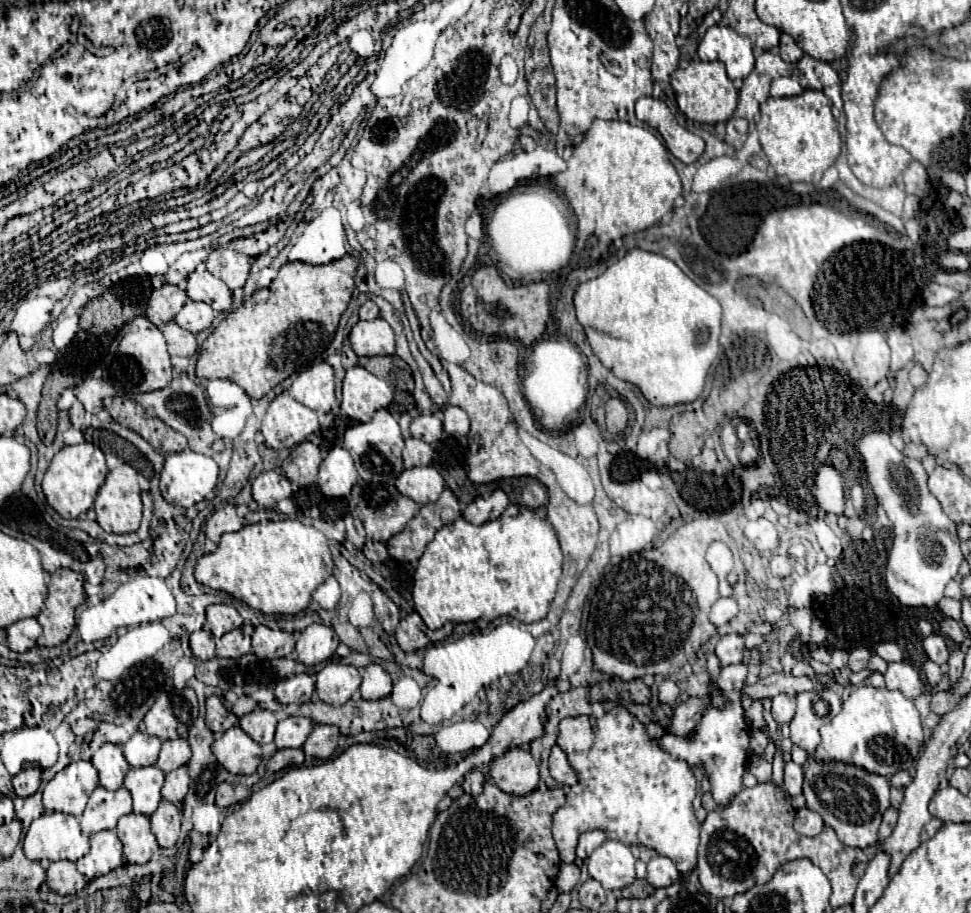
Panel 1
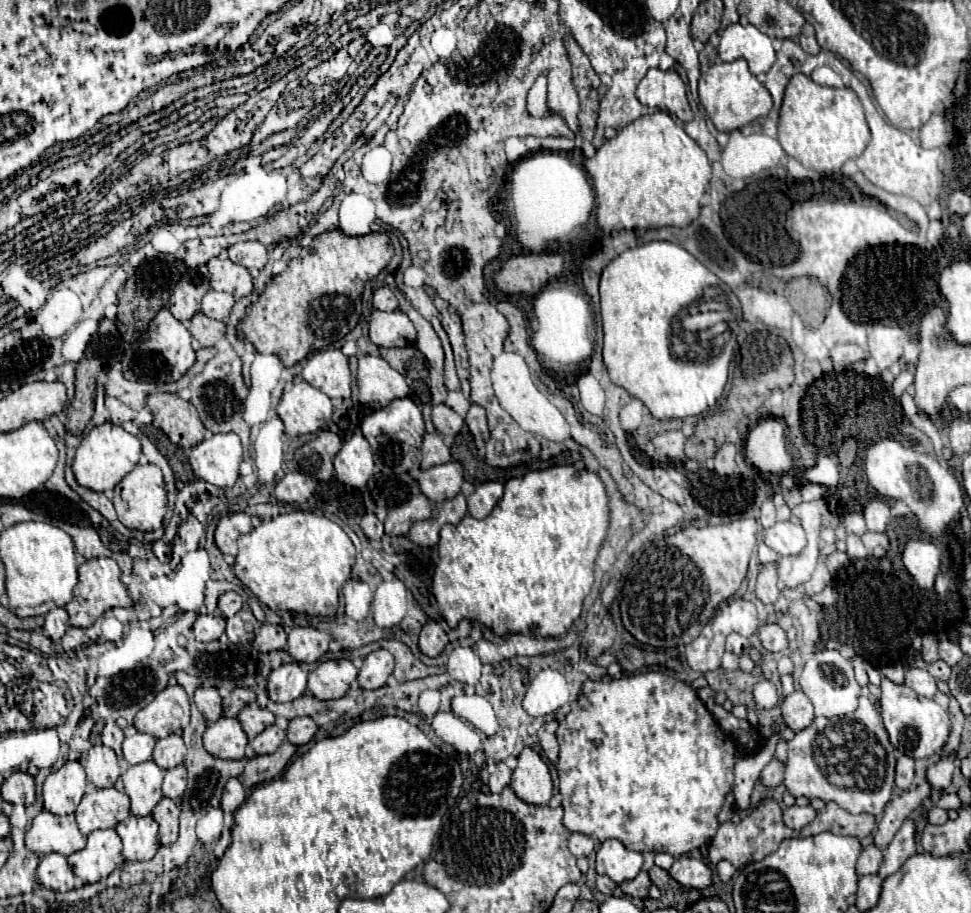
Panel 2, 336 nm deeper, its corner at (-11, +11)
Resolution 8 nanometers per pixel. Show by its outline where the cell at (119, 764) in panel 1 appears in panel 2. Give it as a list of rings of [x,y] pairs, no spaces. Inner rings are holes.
[[[94,745],[84,759],[88,781],[96,787],[112,787],[120,777],[120,759],[106,745]]]

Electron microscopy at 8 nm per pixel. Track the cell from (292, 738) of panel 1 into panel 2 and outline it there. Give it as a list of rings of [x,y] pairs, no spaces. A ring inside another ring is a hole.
[[[270,725],[256,739],[252,739],[250,745],[258,755],[264,755],[264,753],[274,753],[284,739],[286,739],[286,731],[280,729],[278,725]]]

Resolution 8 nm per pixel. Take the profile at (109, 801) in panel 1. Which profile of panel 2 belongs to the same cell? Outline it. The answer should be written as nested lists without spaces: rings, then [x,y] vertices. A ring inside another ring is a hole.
[[[88,785],[86,795],[76,809],[78,827],[84,835],[90,835],[96,829],[112,829],[128,815],[130,797],[116,787],[96,789],[94,785]]]

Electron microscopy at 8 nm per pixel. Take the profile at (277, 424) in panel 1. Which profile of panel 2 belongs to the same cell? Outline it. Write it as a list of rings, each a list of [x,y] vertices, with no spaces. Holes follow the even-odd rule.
[[[304,379],[294,381],[284,389],[284,395],[276,407],[278,417],[286,427],[286,435],[306,435],[326,427],[332,417],[330,399]]]

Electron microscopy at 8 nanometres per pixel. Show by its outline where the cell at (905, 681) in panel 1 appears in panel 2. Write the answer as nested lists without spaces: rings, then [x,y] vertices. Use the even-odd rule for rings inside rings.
[[[906,667],[904,683],[922,697],[934,697],[934,693],[938,691],[936,679],[926,669],[920,669],[920,667]]]

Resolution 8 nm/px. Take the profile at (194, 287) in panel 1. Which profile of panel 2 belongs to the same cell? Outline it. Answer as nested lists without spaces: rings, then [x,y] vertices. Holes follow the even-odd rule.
[[[218,257],[210,259],[206,267],[210,271],[210,287],[214,291],[230,293],[236,299],[252,293],[252,277],[246,267],[236,265],[230,259],[218,259]]]

